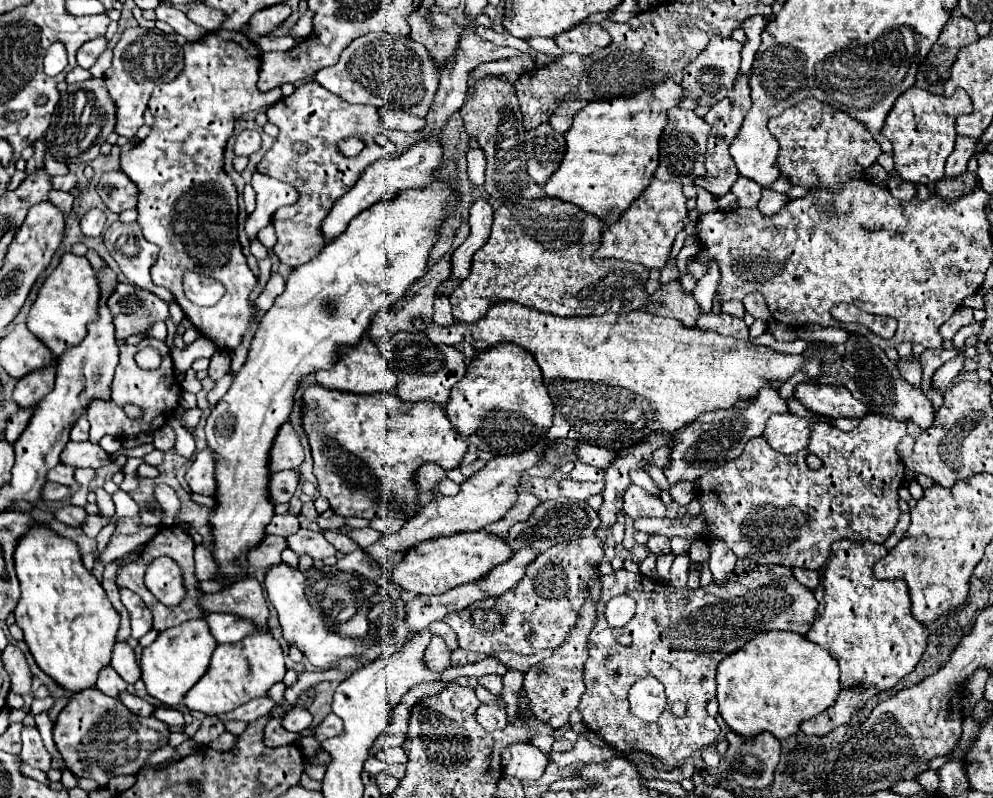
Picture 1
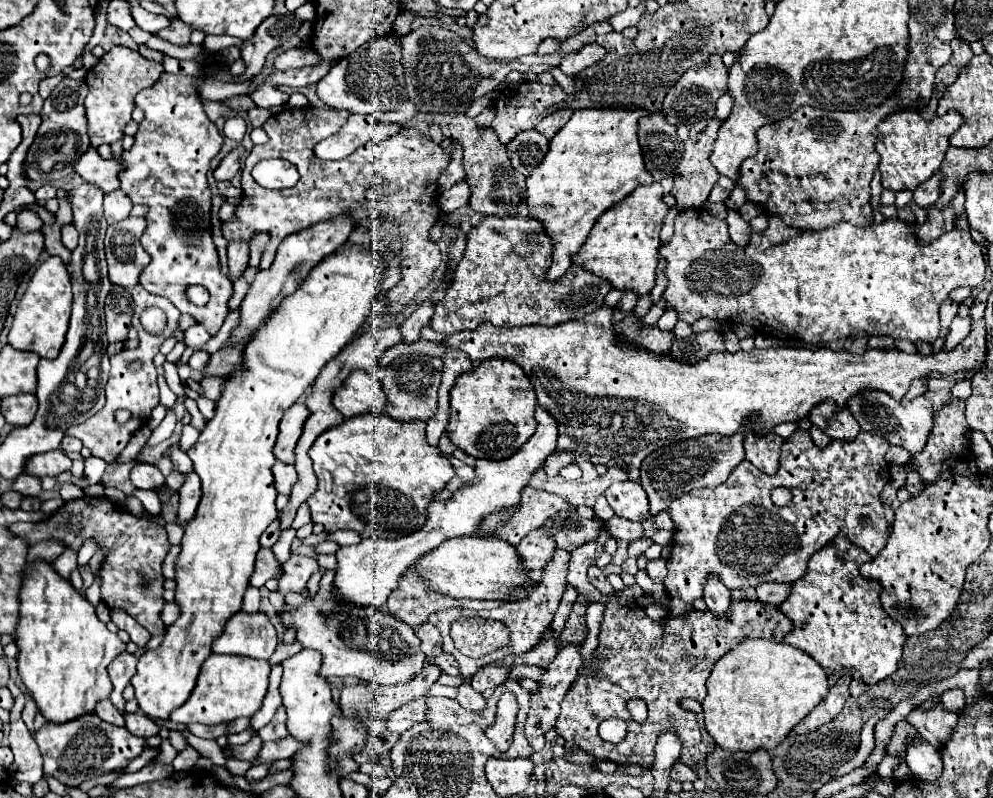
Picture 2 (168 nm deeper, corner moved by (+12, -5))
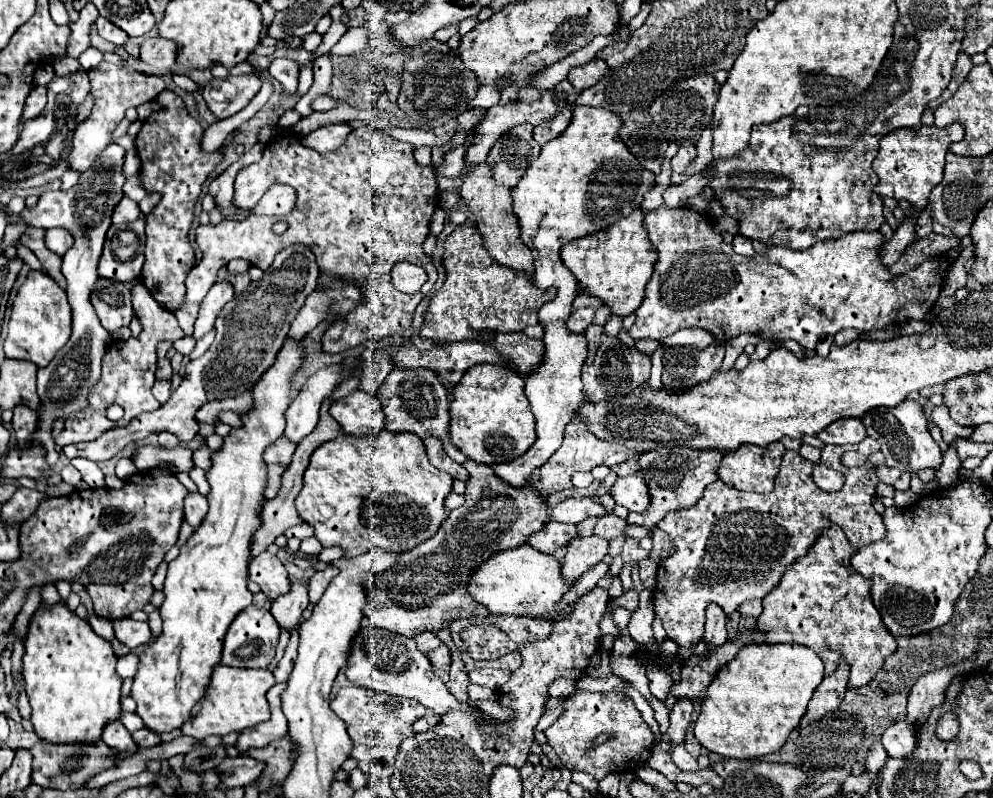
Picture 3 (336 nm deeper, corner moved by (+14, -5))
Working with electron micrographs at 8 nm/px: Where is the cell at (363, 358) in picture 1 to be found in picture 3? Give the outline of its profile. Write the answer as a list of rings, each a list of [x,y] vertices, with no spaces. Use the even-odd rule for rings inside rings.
[[[351,391],[345,399],[337,401],[329,413],[339,423],[341,431],[353,437],[379,435],[385,423],[381,403],[365,391]]]

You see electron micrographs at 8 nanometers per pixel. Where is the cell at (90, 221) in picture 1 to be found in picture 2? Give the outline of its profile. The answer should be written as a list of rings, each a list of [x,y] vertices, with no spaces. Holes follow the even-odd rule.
[[[71,223],[65,225],[65,227],[61,229],[61,239],[63,239],[63,245],[65,245],[65,247],[75,249],[75,245],[77,245],[77,237],[79,237],[79,233],[77,233],[77,229],[75,229]]]

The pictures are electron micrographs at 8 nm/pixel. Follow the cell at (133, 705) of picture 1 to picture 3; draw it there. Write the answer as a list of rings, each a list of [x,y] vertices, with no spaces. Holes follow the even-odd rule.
[[[139,729],[133,733],[133,739],[137,743],[137,747],[155,747],[161,743],[161,737],[157,733],[151,733],[149,729]]]

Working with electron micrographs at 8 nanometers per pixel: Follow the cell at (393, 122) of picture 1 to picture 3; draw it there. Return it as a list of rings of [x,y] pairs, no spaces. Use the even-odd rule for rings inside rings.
[[[327,125],[327,127],[315,129],[307,137],[301,137],[299,141],[301,141],[301,145],[305,145],[313,151],[325,153],[325,151],[337,151],[345,143],[349,133],[351,133],[349,125]]]

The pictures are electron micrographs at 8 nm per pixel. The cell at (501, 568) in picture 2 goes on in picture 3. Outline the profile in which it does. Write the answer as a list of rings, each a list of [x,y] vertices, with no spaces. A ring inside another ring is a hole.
[[[519,545],[495,553],[479,569],[473,571],[469,579],[469,595],[485,605],[493,615],[523,615],[523,617],[545,617],[545,621],[561,621],[569,617],[573,605],[559,609],[561,597],[571,589],[571,585],[561,575],[561,561],[553,555],[545,555],[531,545]]]

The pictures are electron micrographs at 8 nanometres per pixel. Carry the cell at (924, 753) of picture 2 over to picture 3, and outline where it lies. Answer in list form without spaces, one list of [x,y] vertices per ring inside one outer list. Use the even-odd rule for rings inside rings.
[[[895,721],[881,735],[881,743],[889,757],[909,757],[915,749],[915,727],[907,721]]]

